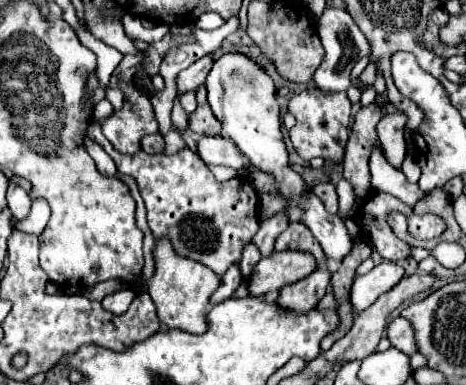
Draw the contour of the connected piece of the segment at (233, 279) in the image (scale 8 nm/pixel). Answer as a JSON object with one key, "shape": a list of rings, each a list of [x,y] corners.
{"shape":[[[233,263],[233,267],[229,267],[229,271],[223,275],[223,281],[219,285],[219,289],[213,293],[211,297],[211,303],[217,303],[217,301],[225,301],[231,297],[231,293],[241,285],[241,271],[239,271],[239,263]]]}

